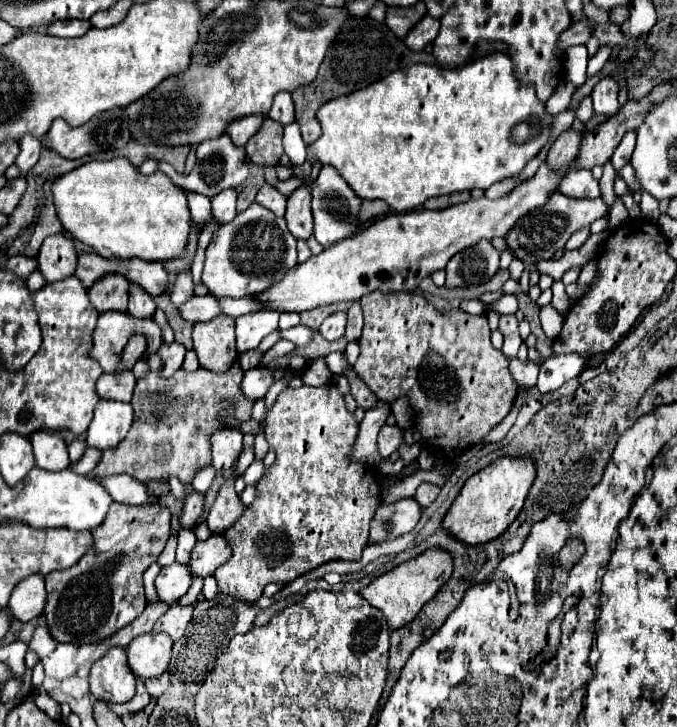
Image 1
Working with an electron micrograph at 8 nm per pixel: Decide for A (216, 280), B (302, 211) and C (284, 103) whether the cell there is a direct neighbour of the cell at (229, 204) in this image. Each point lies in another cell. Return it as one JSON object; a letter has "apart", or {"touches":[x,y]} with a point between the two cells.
{"A":{"touches":[230,221]},"B":"apart","C":"apart"}

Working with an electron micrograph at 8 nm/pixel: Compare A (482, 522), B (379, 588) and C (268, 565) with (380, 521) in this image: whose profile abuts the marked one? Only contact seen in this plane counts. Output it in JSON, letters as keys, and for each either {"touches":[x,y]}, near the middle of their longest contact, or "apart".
{"A":"apart","B":"apart","C":{"touches":[371,522]}}

